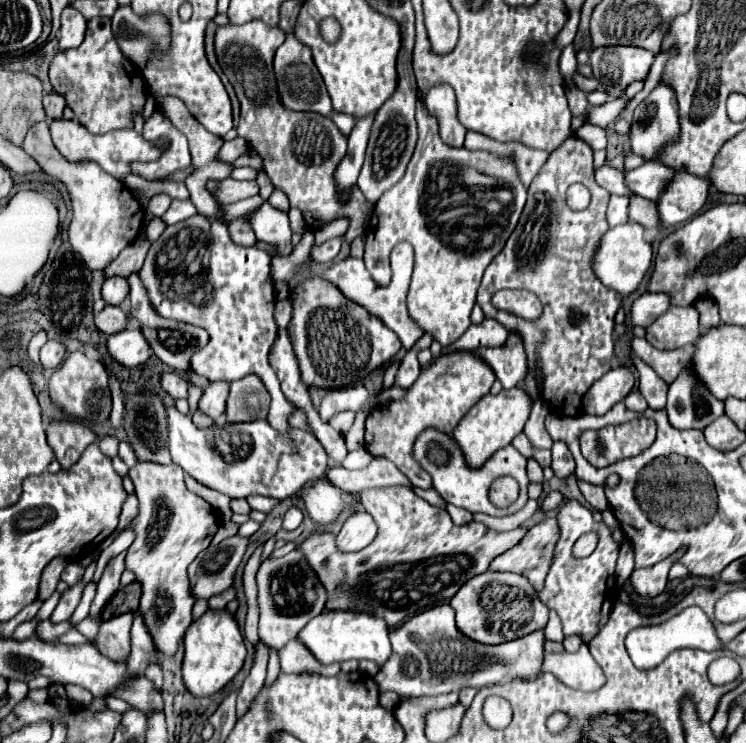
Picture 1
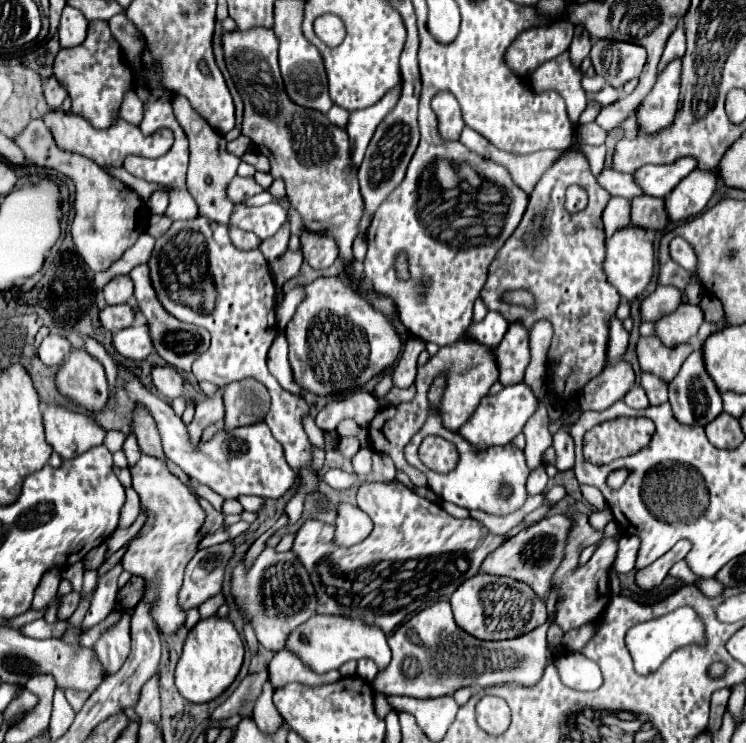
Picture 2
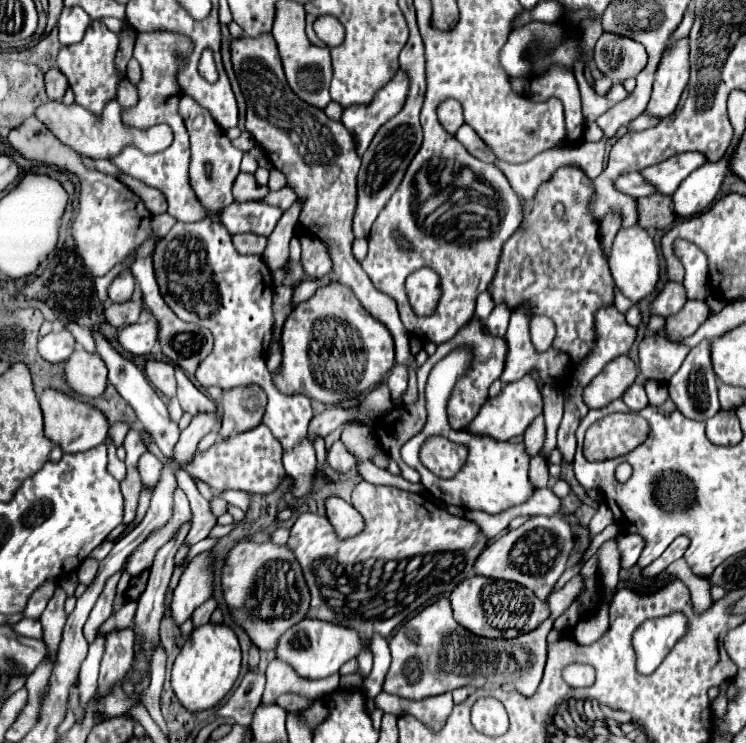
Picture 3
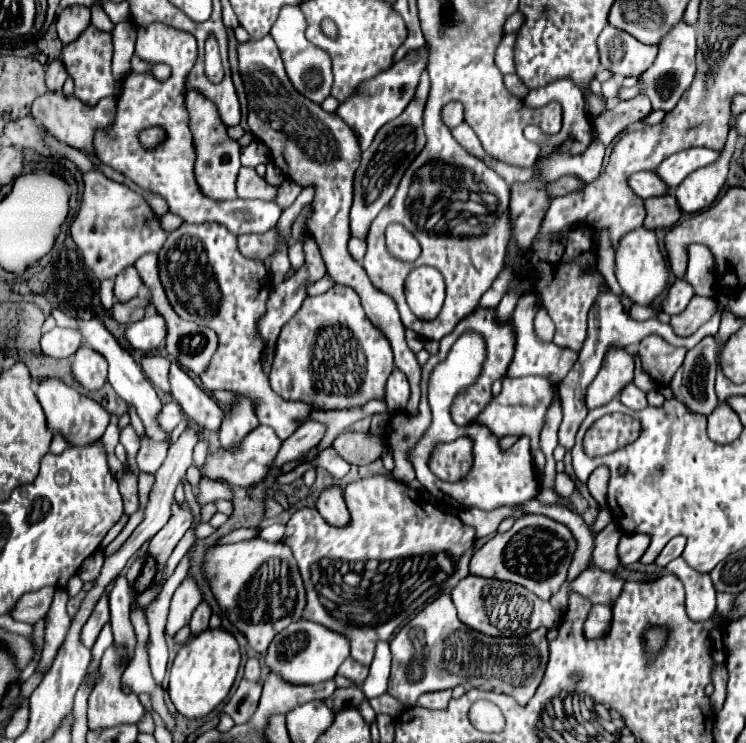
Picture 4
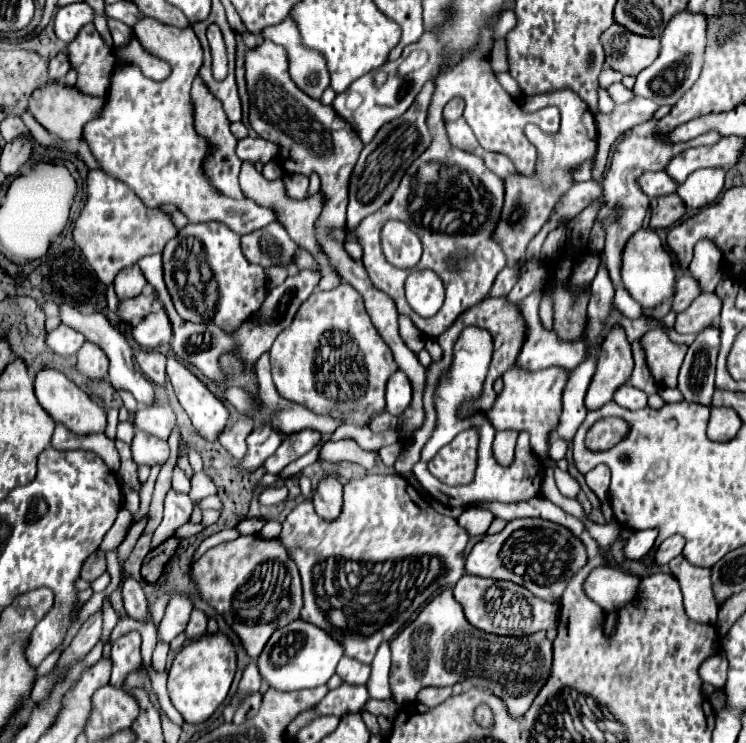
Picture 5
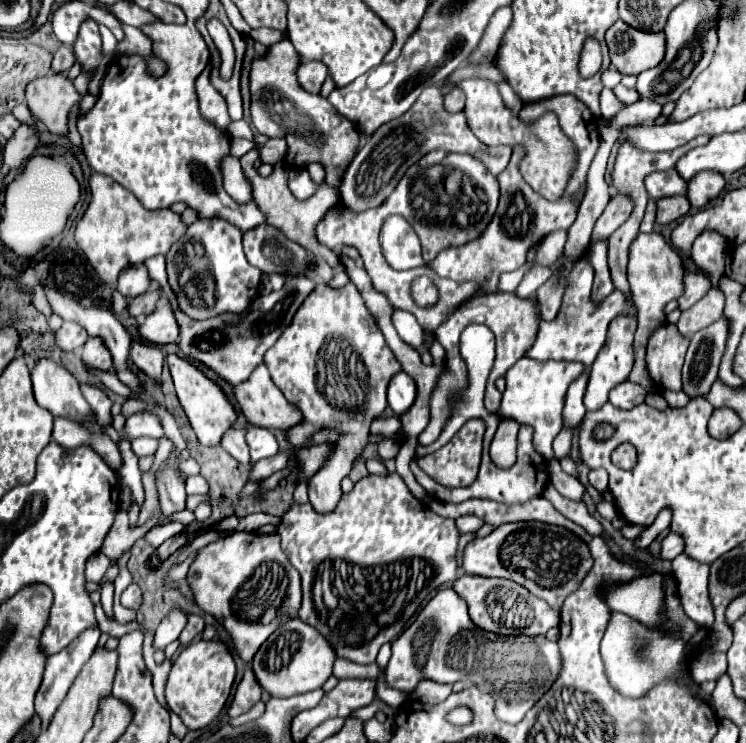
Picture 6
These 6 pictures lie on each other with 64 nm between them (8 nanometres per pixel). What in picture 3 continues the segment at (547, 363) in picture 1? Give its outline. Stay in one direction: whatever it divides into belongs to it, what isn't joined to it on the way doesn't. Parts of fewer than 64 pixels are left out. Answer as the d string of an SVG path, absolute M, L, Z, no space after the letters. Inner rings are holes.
M560 168L548 182L544 182L530 206L528 212L528 224L522 224L518 232L510 236L510 240L504 244L502 258L498 264L496 278L490 284L490 292L496 304L506 302L512 310L520 304L530 304L532 314L544 314L552 318L556 324L556 338L554 348L566 352L572 362L576 364L582 356L586 356L594 342L594 312L600 306L614 302L614 280L610 276L606 258L600 248L598 240L598 222L592 214L588 214L588 202L592 196L592 180L578 168ZM562 202L566 206L564 218L554 216L554 204Z

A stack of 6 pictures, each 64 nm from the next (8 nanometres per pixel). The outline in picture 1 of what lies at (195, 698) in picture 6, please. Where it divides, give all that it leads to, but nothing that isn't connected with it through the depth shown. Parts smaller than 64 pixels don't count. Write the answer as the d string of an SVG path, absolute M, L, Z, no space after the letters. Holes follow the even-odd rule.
M208 610L202 618L194 620L184 636L184 662L182 680L184 688L196 698L208 698L220 692L242 668L246 658L244 638L232 614L226 610Z

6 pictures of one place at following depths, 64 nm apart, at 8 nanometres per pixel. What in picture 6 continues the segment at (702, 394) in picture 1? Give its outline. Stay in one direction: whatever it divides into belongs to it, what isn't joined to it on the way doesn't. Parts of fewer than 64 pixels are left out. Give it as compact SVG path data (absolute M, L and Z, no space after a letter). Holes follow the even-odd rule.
M722 316L714 324L702 328L692 336L690 348L686 352L686 362L682 368L684 392L690 398L706 394L714 380L718 378L718 366L724 356L728 332L730 332L728 318Z

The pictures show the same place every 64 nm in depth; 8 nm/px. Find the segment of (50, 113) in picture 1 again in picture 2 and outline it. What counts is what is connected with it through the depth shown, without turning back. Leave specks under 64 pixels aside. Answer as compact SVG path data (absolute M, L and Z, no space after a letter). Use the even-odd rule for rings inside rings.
M50 76L46 80L46 86L44 86L44 96L46 96L46 102L48 102L48 108L52 110L58 110L64 102L64 98L68 96L68 92L64 90L64 86L56 80L56 76Z

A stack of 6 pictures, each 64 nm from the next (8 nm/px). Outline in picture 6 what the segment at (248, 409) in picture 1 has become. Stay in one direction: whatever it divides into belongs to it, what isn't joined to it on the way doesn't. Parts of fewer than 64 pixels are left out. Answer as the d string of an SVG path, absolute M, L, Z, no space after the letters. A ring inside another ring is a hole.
M228 430L220 442L220 446L234 458L238 460L240 464L250 464L250 454L248 454L248 444L244 440L244 434L246 430Z

